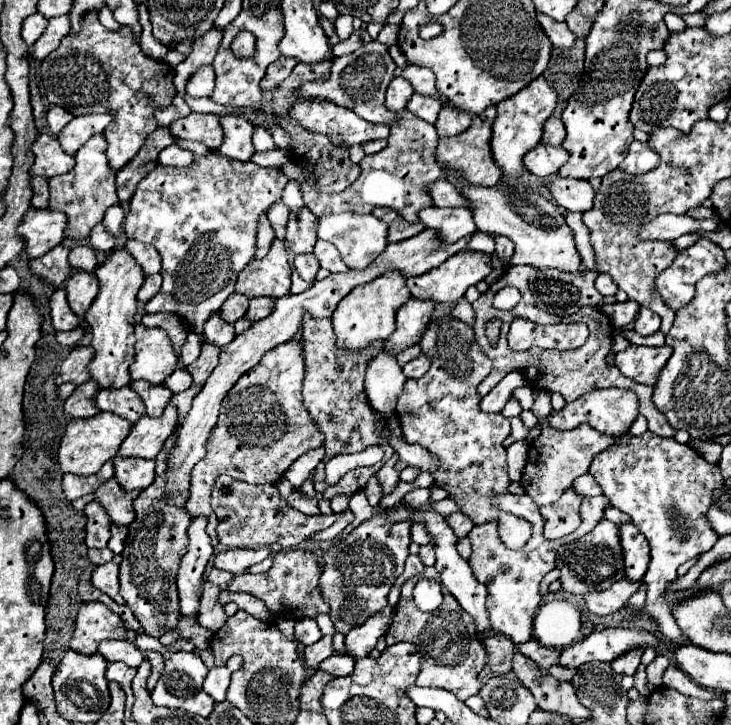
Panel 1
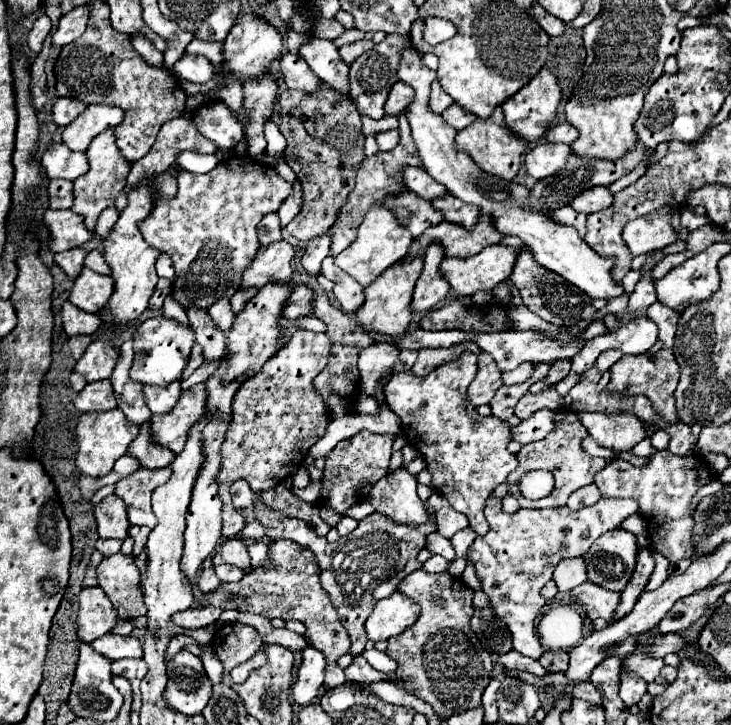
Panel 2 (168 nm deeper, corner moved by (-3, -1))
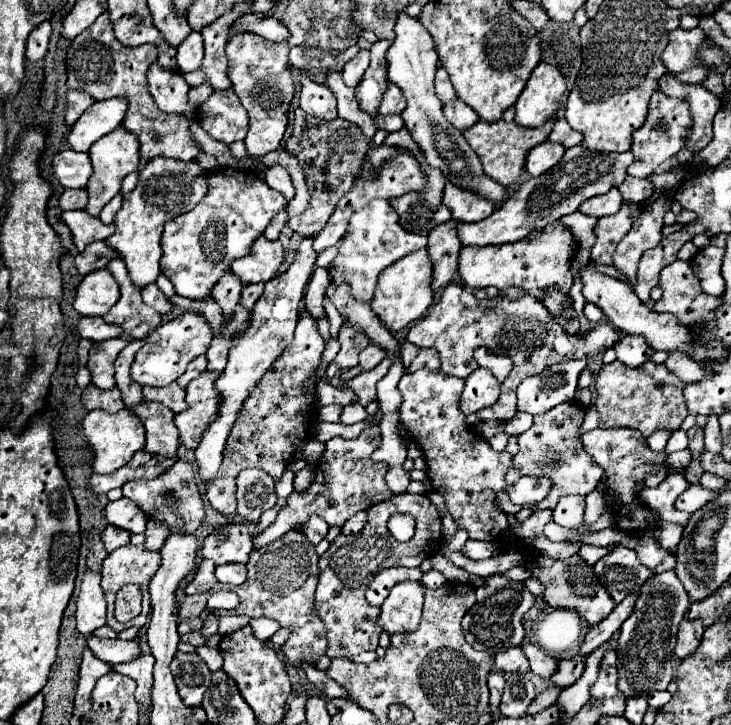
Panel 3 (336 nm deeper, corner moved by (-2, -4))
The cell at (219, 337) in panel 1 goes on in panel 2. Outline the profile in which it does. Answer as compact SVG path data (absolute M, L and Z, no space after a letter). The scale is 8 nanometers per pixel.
M220 299L218 303L214 303L214 307L210 307L208 313L210 313L214 325L216 325L220 331L224 331L224 333L228 333L230 327L234 325L236 315L232 313L232 307L230 307L230 301L228 301L228 299Z

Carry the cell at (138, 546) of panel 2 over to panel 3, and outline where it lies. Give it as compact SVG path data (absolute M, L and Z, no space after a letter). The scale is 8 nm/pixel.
M149 522L147 524L147 530L145 530L145 536L147 536L147 542L145 546L149 550L161 550L161 546L165 544L165 538L169 536L169 528L163 524L163 522Z

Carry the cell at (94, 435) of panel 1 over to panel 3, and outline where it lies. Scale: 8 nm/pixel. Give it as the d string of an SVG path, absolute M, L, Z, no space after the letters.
M129 408L115 412L115 414L109 414L103 410L93 410L85 416L83 430L85 430L85 436L91 444L91 448L95 450L93 472L97 472L97 474L111 474L111 472L119 470L133 458L133 454L137 450L143 450L143 446L145 446L145 428L141 424L141 420Z

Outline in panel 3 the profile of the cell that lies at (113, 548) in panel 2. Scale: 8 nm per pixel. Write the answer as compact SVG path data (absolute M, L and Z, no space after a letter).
M107 526L101 538L103 538L103 542L105 542L107 552L113 552L113 550L117 550L119 546L127 544L131 536L129 536L127 532L123 532L123 530L117 530L117 526Z

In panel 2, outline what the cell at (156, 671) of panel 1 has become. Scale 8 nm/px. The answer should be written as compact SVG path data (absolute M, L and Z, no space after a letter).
M176 635L176 637L168 643L168 647L166 647L166 661L168 661L170 657L174 657L178 651L182 651L188 643L196 643L196 641L190 639L190 637L186 637L186 635Z

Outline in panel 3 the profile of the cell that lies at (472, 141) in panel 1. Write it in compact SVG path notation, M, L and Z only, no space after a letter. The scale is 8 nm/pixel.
M509 108L499 122L487 124L487 122L479 120L477 124L473 124L471 128L467 128L463 132L465 140L469 142L469 146L481 158L481 164L483 164L485 174L491 180L499 182L501 186L509 186L509 184L513 184L521 176L521 170L525 166L527 152L533 146L537 146L537 144L541 144L541 142L547 140L549 132L553 130L553 122L555 122L555 118L549 118L549 122L545 122L545 126L539 126L539 128L523 128L523 126L517 126L513 118L515 118L515 108Z

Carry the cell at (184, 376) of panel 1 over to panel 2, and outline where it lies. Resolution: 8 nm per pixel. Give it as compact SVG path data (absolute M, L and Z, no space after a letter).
M204 363L202 367L198 367L188 379L182 379L180 381L180 387L182 389L190 389L190 387L194 387L194 385L198 385L198 383L202 383L202 381L206 381L214 371L218 369L218 363Z

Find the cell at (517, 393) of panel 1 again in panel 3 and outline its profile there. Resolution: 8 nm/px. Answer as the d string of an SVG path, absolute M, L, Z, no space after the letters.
M387 356L387 358L385 358L379 366L375 366L373 370L369 370L369 372L361 372L361 374L357 374L357 376L353 376L351 380L341 382L341 384L345 384L347 388L351 388L351 390L357 394L359 404L365 408L369 402L377 400L375 384L377 384L385 374L387 374L389 366L391 366L391 358Z

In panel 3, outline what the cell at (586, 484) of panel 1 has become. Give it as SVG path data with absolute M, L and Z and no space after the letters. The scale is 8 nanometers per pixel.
M565 496L553 508L553 520L565 528L577 528L583 522L585 498L583 496Z

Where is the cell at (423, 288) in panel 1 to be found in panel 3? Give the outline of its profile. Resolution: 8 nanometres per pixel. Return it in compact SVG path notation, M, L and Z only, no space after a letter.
M559 220L551 222L543 232L535 238L523 238L521 242L505 244L505 246L465 246L459 254L459 274L463 278L463 284L477 290L495 286L499 290L507 286L521 286L525 290L531 288L551 288L557 286L565 296L569 294L569 288L573 284L573 276L569 272L569 264L575 256L575 238L567 226L563 226Z

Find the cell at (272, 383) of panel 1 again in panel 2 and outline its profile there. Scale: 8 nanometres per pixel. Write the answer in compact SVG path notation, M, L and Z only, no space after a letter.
M296 329L288 345L272 355L260 373L246 379L234 395L230 431L220 451L218 497L222 499L222 537L236 537L245 519L233 506L230 487L236 479L246 479L252 489L272 489L302 467L308 449L326 433L330 417L322 397L312 389L314 377L326 367L330 353L326 333Z

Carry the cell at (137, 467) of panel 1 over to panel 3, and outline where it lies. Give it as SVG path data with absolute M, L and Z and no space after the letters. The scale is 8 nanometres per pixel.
M139 402L139 406L131 408L143 422L147 430L145 450L151 454L175 456L179 448L179 434L173 422L173 412L159 402Z

